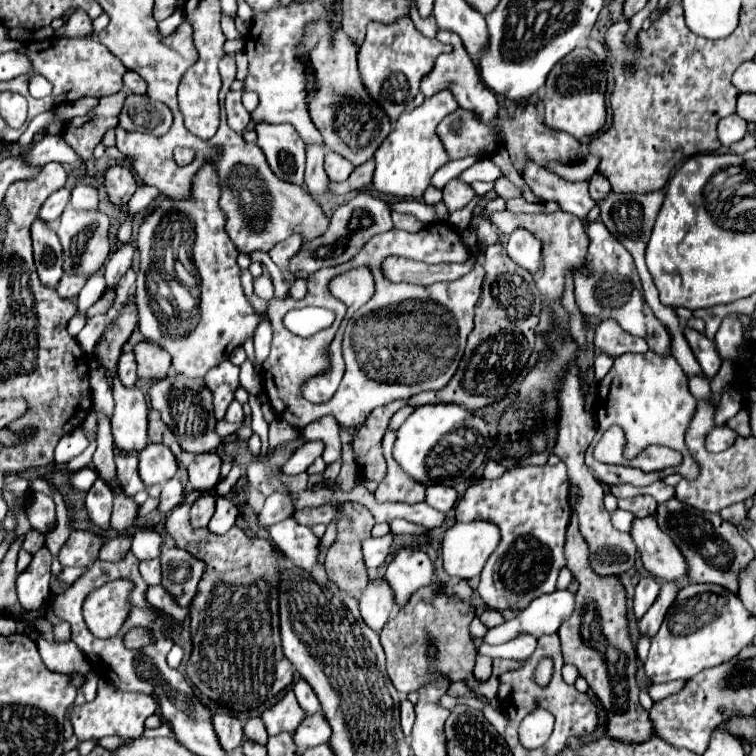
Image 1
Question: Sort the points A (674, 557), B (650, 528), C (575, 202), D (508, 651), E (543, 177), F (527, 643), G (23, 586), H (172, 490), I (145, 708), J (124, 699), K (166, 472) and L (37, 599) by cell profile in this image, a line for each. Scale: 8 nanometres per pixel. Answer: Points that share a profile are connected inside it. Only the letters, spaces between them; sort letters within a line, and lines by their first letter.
A B
C E
D F
G L
H
I J
K

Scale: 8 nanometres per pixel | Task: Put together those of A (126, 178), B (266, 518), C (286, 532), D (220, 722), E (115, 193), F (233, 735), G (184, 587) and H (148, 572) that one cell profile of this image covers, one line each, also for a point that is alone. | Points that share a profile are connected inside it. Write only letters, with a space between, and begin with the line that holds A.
A E
B
C
D F
G
H

